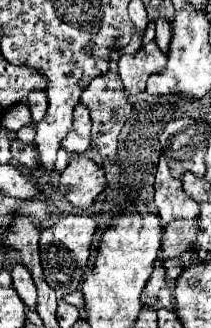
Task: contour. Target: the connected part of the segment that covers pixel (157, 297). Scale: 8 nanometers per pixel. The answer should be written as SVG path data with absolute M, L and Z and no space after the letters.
M157 260L153 264L153 274L143 288L141 304L143 304L143 308L153 308L153 310L161 310L161 308L173 310L173 294L169 290L169 284L165 278L165 268L163 268L161 260Z

